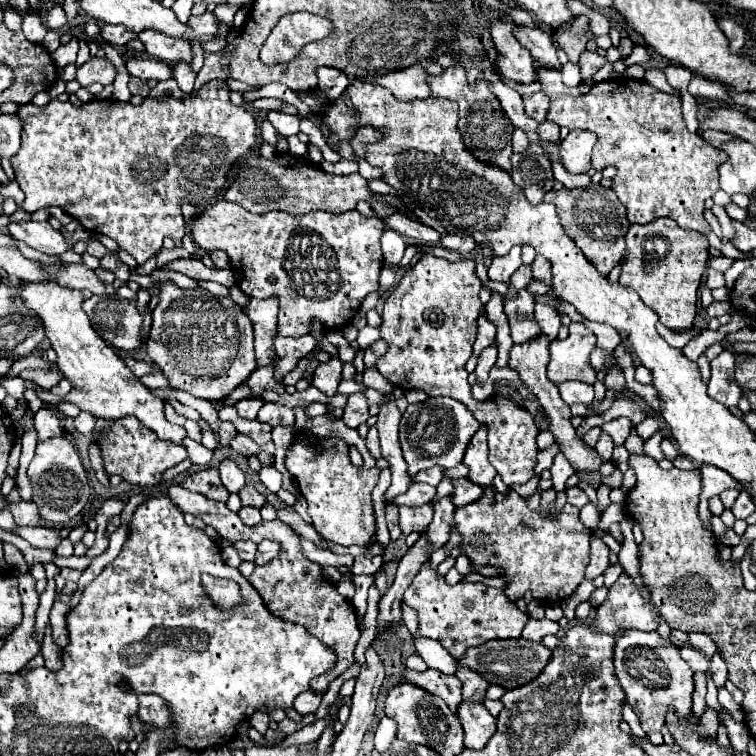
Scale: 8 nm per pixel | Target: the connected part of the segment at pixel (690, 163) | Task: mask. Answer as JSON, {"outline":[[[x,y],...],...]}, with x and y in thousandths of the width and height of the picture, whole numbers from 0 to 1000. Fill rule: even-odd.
{"outline":[[[716,90],[710,106],[729,130],[724,151],[729,161],[753,172],[779,172],[790,177],[784,222],[816,222],[808,249],[829,275],[829,291],[835,296],[858,296],[861,291],[880,286],[909,304],[922,304],[927,310],[940,304],[930,288],[930,270],[951,251],[948,222],[962,212],[962,204],[940,196],[927,180],[914,177],[906,169],[896,124],[874,122],[853,106],[835,106],[827,101],[787,111],[779,124],[750,116],[742,108],[739,93]]]}

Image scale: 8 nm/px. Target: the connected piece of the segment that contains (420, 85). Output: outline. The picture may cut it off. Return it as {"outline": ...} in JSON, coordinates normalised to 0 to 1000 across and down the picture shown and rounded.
{"outline":[[[554,85],[538,87],[525,95],[515,95],[509,101],[485,101],[478,106],[512,116],[525,132],[533,132],[533,135],[562,132],[570,122],[565,119],[565,95]]]}

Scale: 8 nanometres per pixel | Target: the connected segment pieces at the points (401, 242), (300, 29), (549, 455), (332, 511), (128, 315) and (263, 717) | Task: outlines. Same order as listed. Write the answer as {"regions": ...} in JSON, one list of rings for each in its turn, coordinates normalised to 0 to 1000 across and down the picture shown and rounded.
{"regions":[[[[509,304],[507,315],[504,315],[504,328],[507,328],[507,339],[509,347],[517,349],[528,349],[528,344],[533,341],[533,333],[538,328],[538,320],[530,310],[525,310],[522,304]]],[[[377,19],[344,67],[345,82],[372,85],[390,77],[396,66],[417,53],[430,50],[438,42],[438,29],[419,19]]],[[[731,587],[729,593],[724,593],[724,595],[716,595],[716,598],[713,598],[713,608],[710,608],[710,616],[708,616],[708,632],[713,632],[718,622],[729,619],[731,603],[734,603],[737,598],[742,598],[742,595],[739,595],[739,587]]],[[[435,579],[427,587],[430,598],[419,603],[398,582],[390,582],[380,598],[377,616],[393,635],[396,651],[406,661],[414,698],[427,714],[438,714],[451,722],[488,722],[496,706],[491,648],[496,646],[504,622],[499,616],[491,622],[467,616],[459,601],[459,587],[448,579]]],[[[142,392],[118,394],[110,402],[126,439],[149,460],[176,463],[187,458],[187,426],[189,418],[179,407],[176,397]]],[[[348,942],[348,944],[335,944],[329,955],[332,955],[332,960],[335,960],[337,966],[343,966],[345,971],[351,971],[353,963],[356,963],[356,944],[351,944],[351,942]]]]}

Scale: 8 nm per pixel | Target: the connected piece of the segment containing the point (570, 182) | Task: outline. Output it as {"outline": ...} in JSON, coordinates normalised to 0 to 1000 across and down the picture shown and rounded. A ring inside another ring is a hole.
{"outline":[[[718,190],[718,196],[729,204],[729,212],[731,212],[731,230],[734,230],[734,238],[739,238],[747,249],[774,249],[782,243],[782,235],[776,230],[750,230],[750,225],[745,225],[745,217],[739,214],[739,190],[731,196],[731,193],[724,193]]]}

